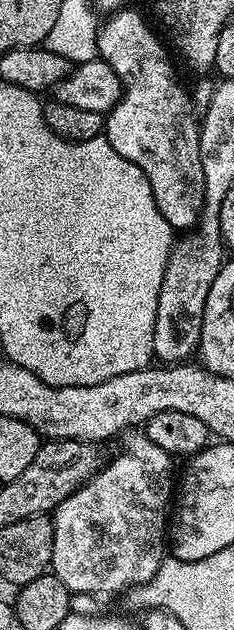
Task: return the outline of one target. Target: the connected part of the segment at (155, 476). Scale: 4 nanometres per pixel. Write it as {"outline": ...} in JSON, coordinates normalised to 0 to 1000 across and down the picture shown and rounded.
{"outline":[[[568,686],[551,694],[564,695],[530,719],[504,721],[466,738],[457,733],[218,816],[231,875],[214,903],[248,919],[265,919],[303,943],[526,943],[577,935],[585,929],[620,929],[705,887],[709,841],[726,825],[726,803],[744,795],[744,727],[731,719],[692,716],[692,710],[675,710],[611,686]]]}

